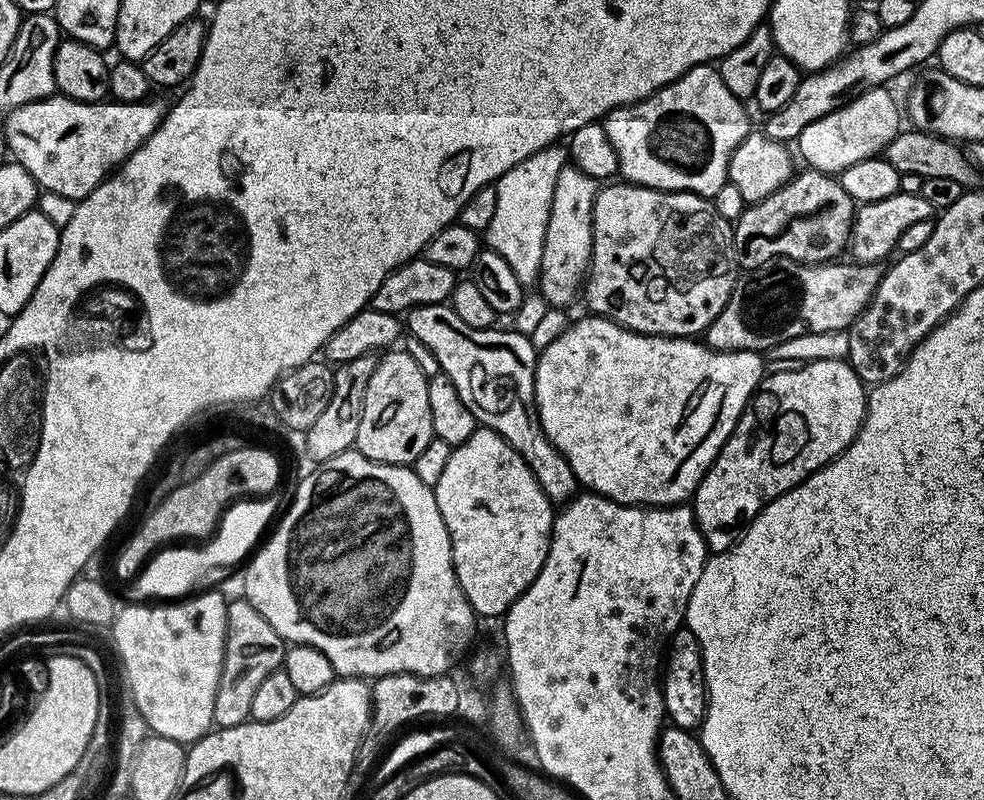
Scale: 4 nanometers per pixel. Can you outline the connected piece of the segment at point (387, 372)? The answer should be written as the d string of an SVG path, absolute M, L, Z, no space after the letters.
M388 350L377 359L376 369L366 386L362 418L358 422L358 434L354 445L355 451L379 464L415 465L418 454L426 450L428 443L434 439L430 422L430 394L428 393L428 376L422 374L418 362L410 358L403 350Z

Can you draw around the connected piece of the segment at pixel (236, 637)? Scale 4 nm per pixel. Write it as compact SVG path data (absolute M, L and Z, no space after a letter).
M229 599L226 618L228 633L212 719L217 729L233 728L249 719L250 706L254 702L258 686L262 686L262 681L270 678L270 674L281 671L286 651L286 642L278 634L278 630L274 630L274 626L270 626L270 622L266 622L266 618L262 618L262 614L258 614L258 610L254 610L248 600Z

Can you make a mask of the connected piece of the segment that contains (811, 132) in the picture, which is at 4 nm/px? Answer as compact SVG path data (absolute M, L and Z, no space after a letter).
M881 86L879 88L869 88L849 99L847 102L840 105L839 108L835 108L830 114L826 114L822 118L818 118L818 122L810 122L810 126L806 126L806 130L802 130L800 139L798 141L798 147L800 147L800 156L805 160L809 169L817 172L827 172L829 174L838 174L842 170L846 170L846 166L854 166L854 162L862 162L862 158L870 158L871 156L879 156L883 153L884 147L896 137L896 133L901 131L902 124L900 124L900 116L902 120L902 112L896 109L896 104L892 101L892 96L888 93L887 87Z

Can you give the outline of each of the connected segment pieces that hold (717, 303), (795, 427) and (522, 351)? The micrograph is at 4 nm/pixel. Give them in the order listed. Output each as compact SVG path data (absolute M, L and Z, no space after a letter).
M627 182L609 183L601 187L596 193L594 202L594 222L592 223L592 263L588 265L586 283L582 288L582 300L588 303L589 313L604 316L613 320L631 332L641 332L647 336L682 336L696 338L707 333L708 327L722 314L726 302L732 293L732 287L738 279L738 265L736 262L736 247L732 241L733 225L722 214L718 214L715 203L711 199L699 196L693 192L659 192L656 188L643 188L641 184Z
M847 359L840 360L816 360L807 363L802 370L791 371L790 373L774 373L765 375L760 381L755 392L748 399L748 405L745 406L744 412L738 418L738 422L734 426L734 430L730 434L730 438L722 446L722 450L717 454L716 460L708 467L708 472L702 478L702 482L696 488L696 494L691 501L690 507L696 513L696 525L700 528L700 533L704 535L709 549L713 553L726 552L732 547L733 537L741 530L748 527L757 514L770 502L774 502L774 498L778 498L782 494L786 494L794 486L798 486L806 478L810 478L810 474L814 474L819 468L824 468L835 456L840 456L854 442L854 438L858 434L858 430L864 421L864 415L868 409L868 392L864 381L858 378L858 374L852 369L852 365Z
M447 303L409 308L406 328L418 342L430 346L442 375L454 382L477 425L494 430L514 449L522 462L530 466L534 478L538 478L538 486L542 486L553 505L563 506L578 495L582 488L580 479L558 446L544 433L536 409L534 382L538 350L524 332L503 332L500 326L466 326Z

